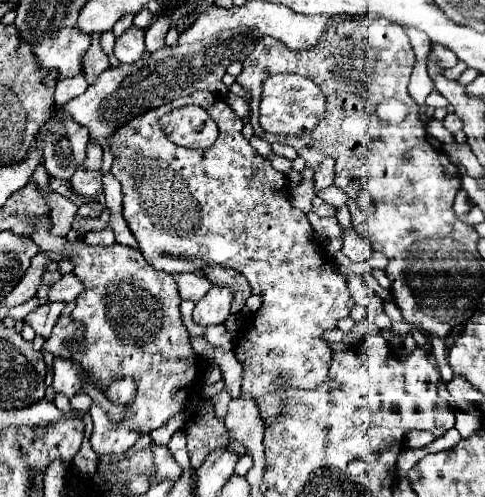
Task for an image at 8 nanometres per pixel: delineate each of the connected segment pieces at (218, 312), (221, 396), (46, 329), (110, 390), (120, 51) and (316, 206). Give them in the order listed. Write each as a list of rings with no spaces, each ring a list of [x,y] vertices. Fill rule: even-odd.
[[[213,286],[199,302],[195,302],[193,320],[201,326],[223,324],[231,308],[231,292],[227,286]]]
[[[222,390],[220,393],[212,398],[214,403],[215,413],[217,417],[224,417],[227,414],[228,404],[231,401],[231,395],[226,390]]]
[[[55,302],[55,304],[45,304],[45,306],[39,306],[35,308],[31,314],[25,316],[25,322],[41,336],[49,338],[51,336],[51,330],[61,314],[61,310],[65,308],[65,302]]]
[[[117,378],[113,380],[111,384],[101,390],[111,402],[117,402],[117,404],[131,404],[137,396],[137,386],[131,378]]]
[[[137,26],[127,28],[127,32],[123,32],[113,46],[113,54],[119,62],[135,62],[141,58],[141,54],[145,52],[145,44],[143,44],[143,30]]]
[[[315,198],[315,200],[313,200],[313,212],[315,212],[317,216],[335,216],[337,210],[335,210],[331,204],[323,202],[321,198]]]

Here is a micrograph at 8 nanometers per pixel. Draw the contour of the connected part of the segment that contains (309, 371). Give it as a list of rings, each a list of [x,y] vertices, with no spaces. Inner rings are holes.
[[[195,92],[185,98],[177,98],[153,112],[133,118],[109,136],[109,148],[113,152],[111,174],[123,188],[123,218],[139,242],[141,254],[153,268],[177,274],[217,264],[241,272],[253,288],[253,294],[263,294],[263,304],[249,324],[247,340],[235,352],[245,368],[243,394],[257,400],[261,418],[267,426],[281,412],[281,398],[277,392],[281,382],[307,390],[325,380],[331,348],[321,334],[335,328],[337,320],[349,316],[349,310],[355,304],[347,288],[347,278],[333,270],[331,262],[311,240],[311,224],[307,216],[293,208],[285,196],[285,174],[277,172],[269,158],[257,154],[257,150],[243,138],[241,128],[243,120],[227,106],[227,102],[211,92]],[[189,102],[205,108],[219,126],[219,136],[207,150],[181,148],[173,144],[159,126],[159,118],[163,114]]]

